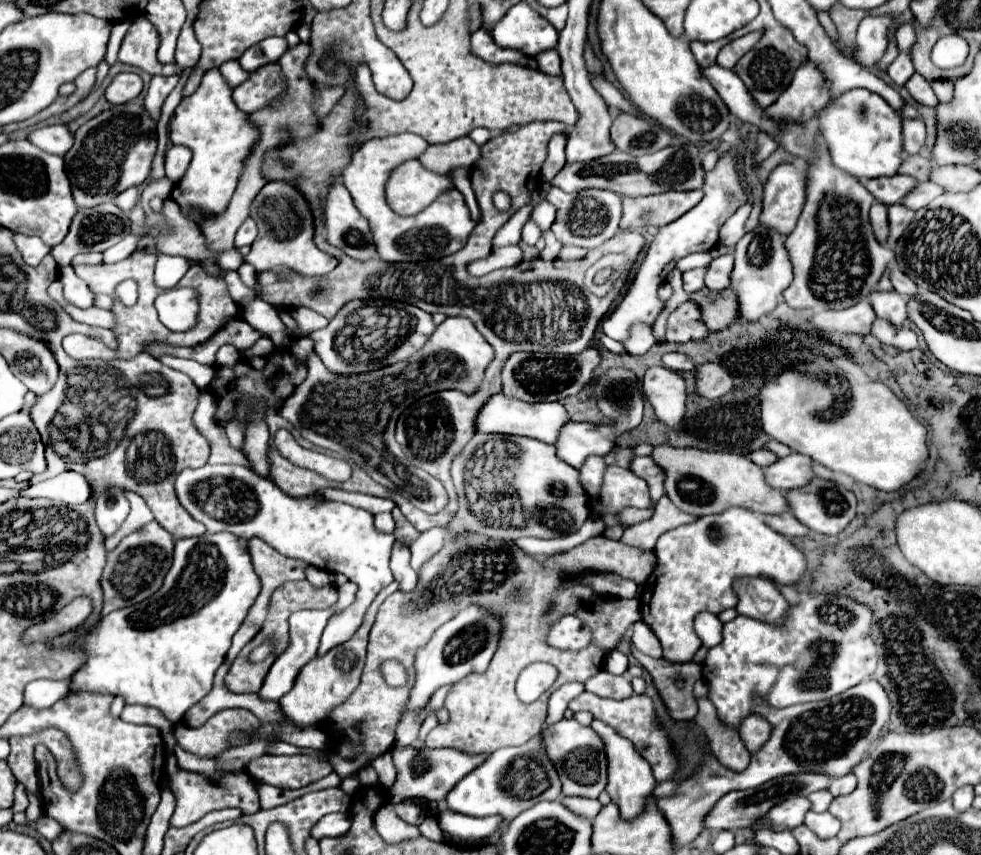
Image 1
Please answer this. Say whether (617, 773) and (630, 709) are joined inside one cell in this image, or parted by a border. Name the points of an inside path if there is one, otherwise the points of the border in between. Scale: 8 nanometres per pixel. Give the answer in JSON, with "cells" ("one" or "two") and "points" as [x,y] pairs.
{"cells":"two","points":[[593,719],[605,722],[608,726],[614,728],[620,736],[625,736],[634,745],[636,752],[650,763],[657,782]]}

